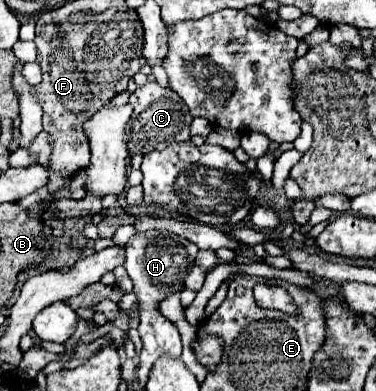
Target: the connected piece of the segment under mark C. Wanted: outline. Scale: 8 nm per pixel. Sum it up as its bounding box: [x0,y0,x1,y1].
[127,82,193,154]

